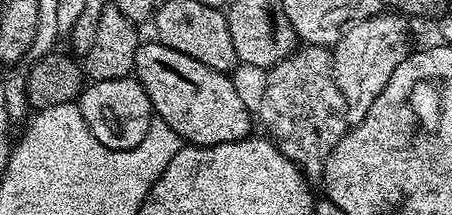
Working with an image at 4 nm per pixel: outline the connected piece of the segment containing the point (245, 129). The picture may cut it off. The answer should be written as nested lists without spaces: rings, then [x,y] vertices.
[[[142,41],[136,49],[133,74],[148,93],[155,116],[172,125],[183,144],[211,147],[238,143],[251,134],[251,108],[246,108],[227,72],[200,65],[200,61],[192,61],[192,57],[184,57],[184,53],[176,53],[176,49],[168,49],[163,43]]]

